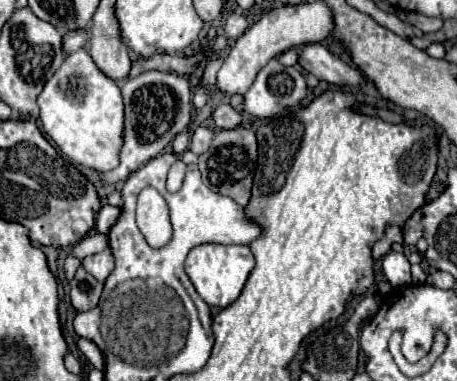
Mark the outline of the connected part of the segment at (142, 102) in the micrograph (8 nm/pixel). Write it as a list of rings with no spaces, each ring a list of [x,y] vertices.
[[[144,72],[136,78],[128,78],[122,86],[124,106],[126,106],[126,130],[124,130],[124,146],[120,152],[120,166],[102,172],[104,182],[114,184],[118,180],[126,180],[128,174],[138,170],[144,162],[160,154],[176,134],[188,128],[192,120],[192,92],[190,82],[184,76],[168,74],[168,72]]]

